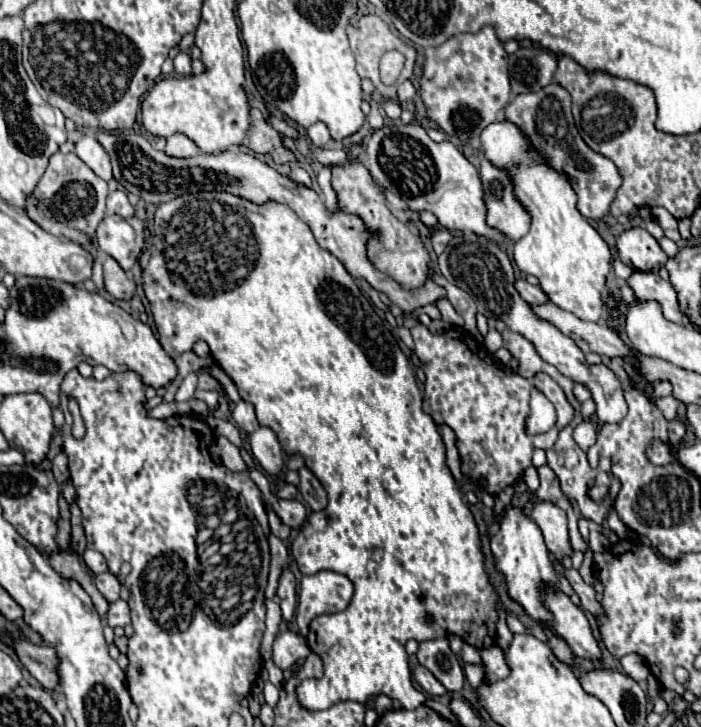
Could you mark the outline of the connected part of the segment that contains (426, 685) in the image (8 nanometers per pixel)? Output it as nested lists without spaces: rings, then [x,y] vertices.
[[[415,667],[415,681],[429,693],[429,695],[437,695],[437,697],[443,697],[443,695],[447,695],[449,691],[433,677],[433,673],[431,671],[427,671],[425,667]]]

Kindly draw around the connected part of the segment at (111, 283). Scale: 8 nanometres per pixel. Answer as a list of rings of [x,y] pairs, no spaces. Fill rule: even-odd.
[[[103,255],[103,271],[105,271],[105,291],[111,293],[115,299],[129,301],[135,295],[135,283],[127,277],[127,273],[111,259],[109,255]]]

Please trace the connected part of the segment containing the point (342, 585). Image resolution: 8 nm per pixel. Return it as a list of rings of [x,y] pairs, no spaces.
[[[319,571],[305,575],[301,581],[299,603],[297,603],[297,625],[301,633],[307,633],[309,623],[323,613],[343,611],[353,597],[353,583],[339,573]]]

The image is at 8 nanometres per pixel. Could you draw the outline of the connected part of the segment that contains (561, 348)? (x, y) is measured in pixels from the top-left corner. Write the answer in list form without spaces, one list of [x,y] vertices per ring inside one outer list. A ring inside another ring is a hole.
[[[453,233],[453,239],[445,247],[445,251],[439,255],[437,263],[439,263],[441,275],[449,283],[471,293],[471,297],[477,305],[477,311],[481,315],[485,315],[487,319],[489,317],[501,319],[511,331],[515,331],[515,333],[523,335],[527,341],[531,341],[535,345],[537,353],[541,355],[541,359],[555,365],[569,379],[587,385],[597,403],[599,421],[619,423],[619,419],[623,419],[627,415],[627,403],[625,403],[623,389],[621,389],[615,373],[611,369],[607,369],[605,365],[587,365],[583,351],[579,351],[579,347],[575,345],[573,339],[567,339],[567,335],[563,335],[553,323],[547,323],[545,319],[539,319],[533,313],[531,305],[525,303],[515,289],[515,273],[513,273],[511,259],[493,239],[487,239],[487,237],[481,237],[475,233]]]

